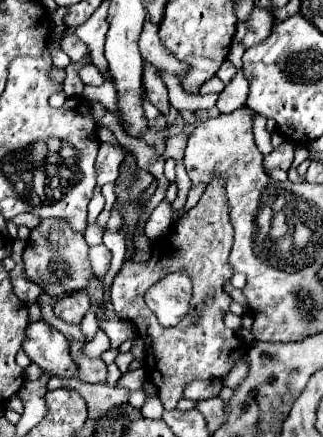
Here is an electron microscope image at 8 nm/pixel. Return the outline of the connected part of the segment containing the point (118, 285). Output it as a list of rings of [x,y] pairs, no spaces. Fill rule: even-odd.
[[[215,175],[211,179],[211,185],[207,187],[207,191],[203,193],[201,201],[197,203],[197,207],[193,207],[189,213],[185,213],[177,223],[173,223],[173,227],[169,229],[169,233],[157,241],[153,241],[151,247],[157,247],[151,251],[151,259],[149,261],[133,261],[127,259],[123,269],[119,271],[119,275],[113,279],[111,285],[111,303],[117,315],[123,315],[119,319],[131,321],[139,335],[145,341],[145,369],[147,375],[151,379],[151,383],[157,387],[157,395],[163,403],[165,409],[175,409],[179,399],[183,397],[183,389],[185,385],[189,385],[195,379],[221,379],[227,375],[227,371],[239,363],[241,357],[241,343],[235,337],[235,333],[231,329],[225,327],[223,319],[229,313],[229,305],[233,303],[233,299],[229,297],[229,293],[225,293],[223,285],[233,277],[233,269],[227,261],[231,247],[233,247],[233,227],[231,227],[231,219],[229,219],[229,203],[225,197],[225,183]],[[163,261],[171,261],[169,265],[169,273],[171,271],[179,271],[185,269],[193,281],[193,297],[189,303],[189,313],[175,325],[175,327],[161,327],[157,317],[153,313],[149,313],[149,307],[143,301],[145,291],[159,279],[163,277]]]

